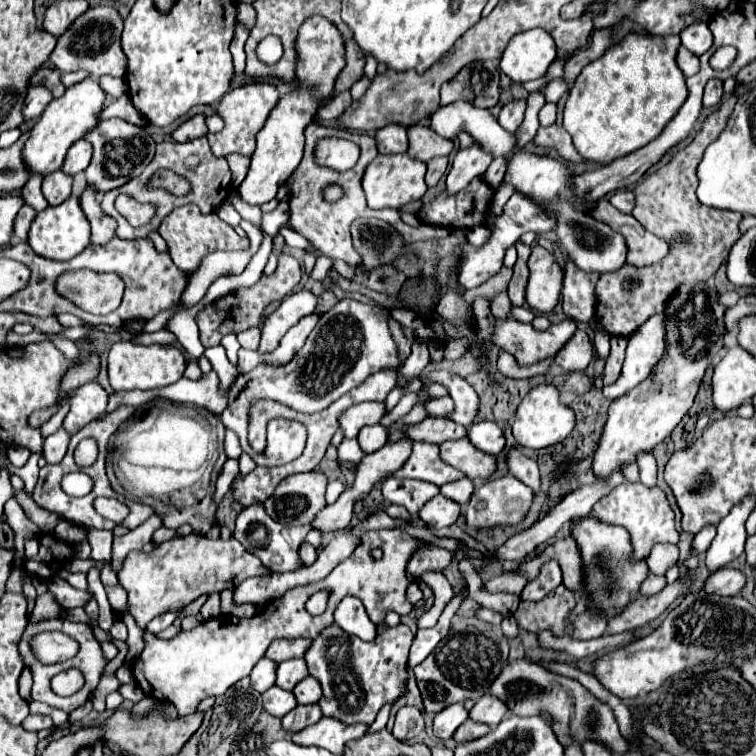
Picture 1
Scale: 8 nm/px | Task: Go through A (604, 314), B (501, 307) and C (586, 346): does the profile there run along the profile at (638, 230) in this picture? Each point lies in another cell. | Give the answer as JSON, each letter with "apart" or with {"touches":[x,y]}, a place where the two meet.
{"A":{"touches":[647,228]},"B":"apart","C":"apart"}

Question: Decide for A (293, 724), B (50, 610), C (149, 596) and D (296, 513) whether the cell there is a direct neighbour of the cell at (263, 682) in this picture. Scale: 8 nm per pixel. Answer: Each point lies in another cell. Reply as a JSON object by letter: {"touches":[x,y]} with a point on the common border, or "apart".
{"A":"apart","B":"apart","C":"apart","D":"apart"}

